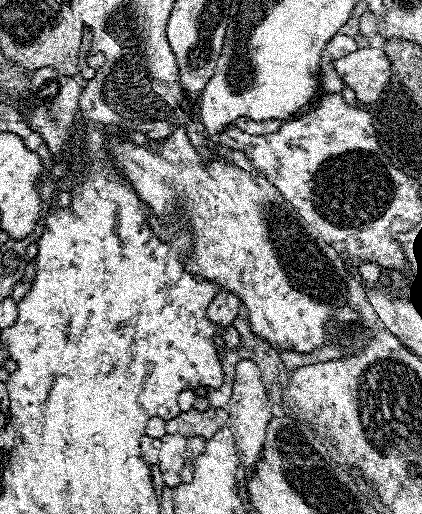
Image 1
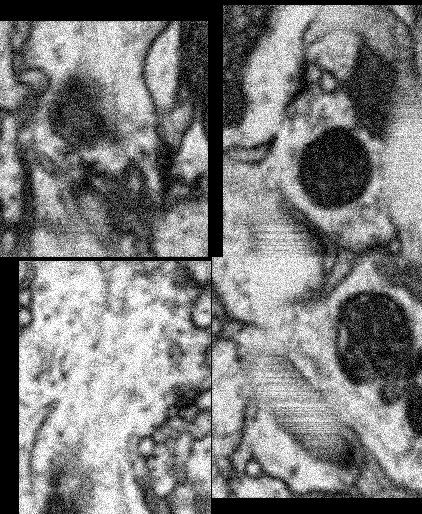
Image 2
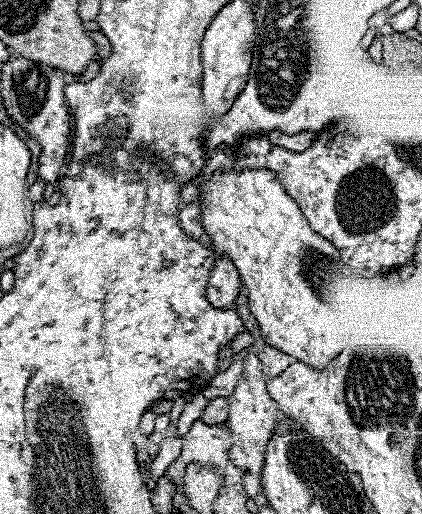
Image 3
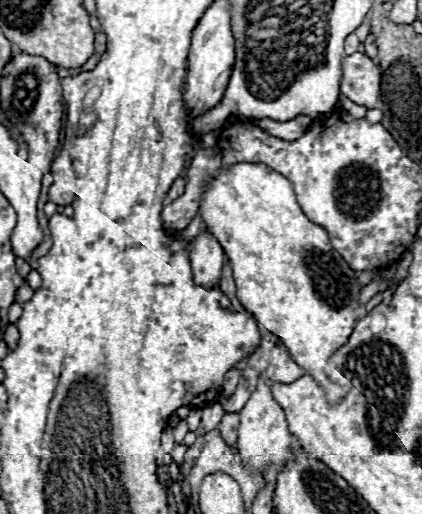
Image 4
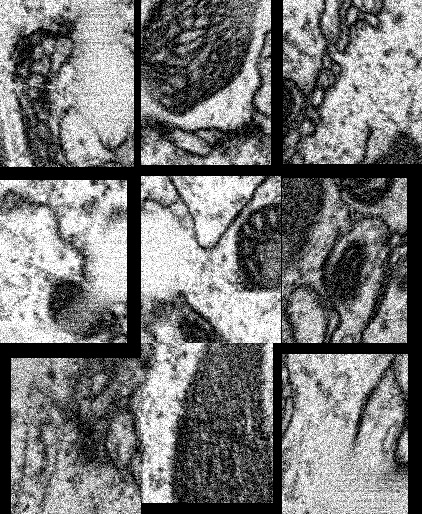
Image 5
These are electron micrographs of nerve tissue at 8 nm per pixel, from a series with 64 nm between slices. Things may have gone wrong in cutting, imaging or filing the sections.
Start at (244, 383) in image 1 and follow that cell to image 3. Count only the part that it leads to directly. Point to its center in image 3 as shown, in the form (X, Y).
(252, 413)

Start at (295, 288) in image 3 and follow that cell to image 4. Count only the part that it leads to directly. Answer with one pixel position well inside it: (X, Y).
(301, 292)

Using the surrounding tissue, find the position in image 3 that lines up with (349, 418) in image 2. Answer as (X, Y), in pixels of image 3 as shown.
(351, 464)

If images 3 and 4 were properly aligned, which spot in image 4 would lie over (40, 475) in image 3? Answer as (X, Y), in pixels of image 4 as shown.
(53, 491)

